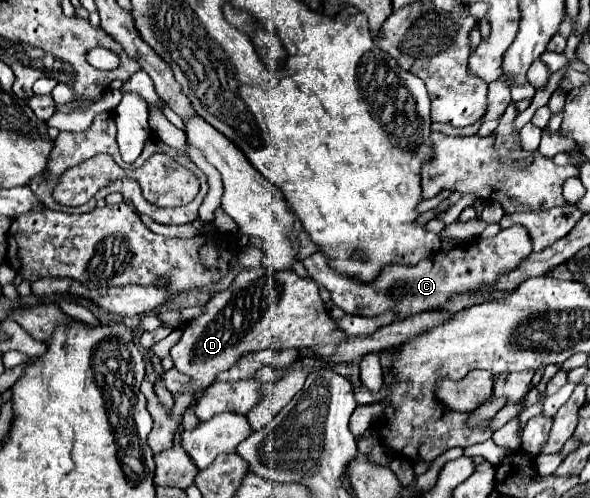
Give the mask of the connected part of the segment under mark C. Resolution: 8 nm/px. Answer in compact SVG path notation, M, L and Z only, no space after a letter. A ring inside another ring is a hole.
M511 226L509 230L501 230L495 238L487 238L467 246L461 244L447 256L439 252L433 258L427 258L425 262L419 262L417 266L389 266L389 270L385 270L385 274L381 274L381 278L377 278L377 282L371 284L361 284L357 280L343 278L341 274L329 268L325 256L321 256L319 252L307 256L303 264L311 274L311 278L329 290L333 304L339 306L343 312L375 318L381 316L385 310L395 308L397 318L403 320L407 316L433 310L445 304L455 294L473 290L481 284L493 284L499 274L513 270L529 254L531 254L529 234L525 234L525 228L521 226Z

